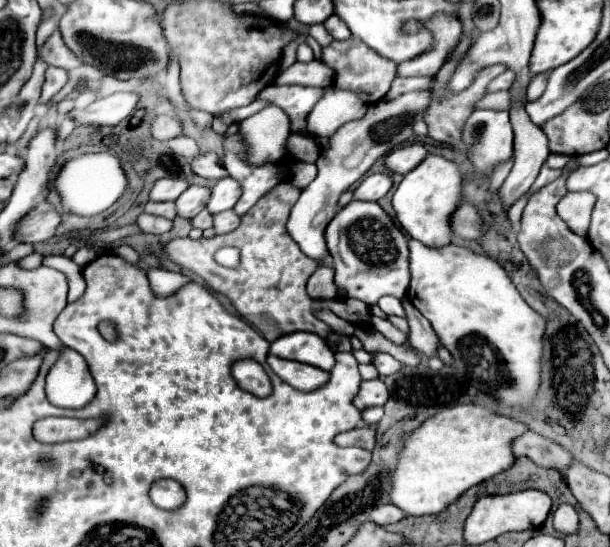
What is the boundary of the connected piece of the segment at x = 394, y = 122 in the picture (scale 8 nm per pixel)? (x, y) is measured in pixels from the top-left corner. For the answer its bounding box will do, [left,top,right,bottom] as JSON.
[286,91,432,261]

